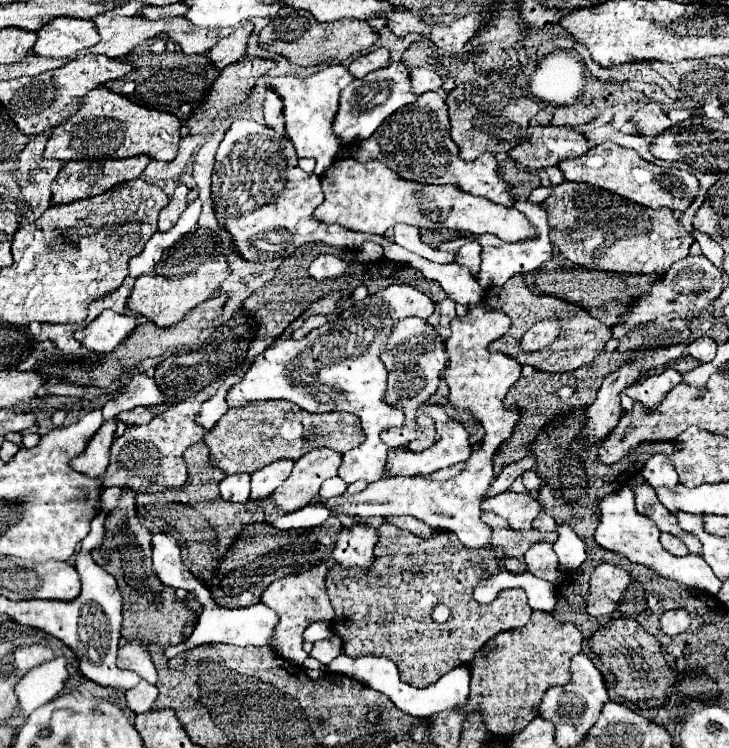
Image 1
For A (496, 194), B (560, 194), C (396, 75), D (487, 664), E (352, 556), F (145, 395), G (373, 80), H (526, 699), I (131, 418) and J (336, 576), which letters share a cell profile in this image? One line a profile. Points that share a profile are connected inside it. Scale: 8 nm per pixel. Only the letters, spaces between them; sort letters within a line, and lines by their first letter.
A
B
C G
D H
E
F
I
J

